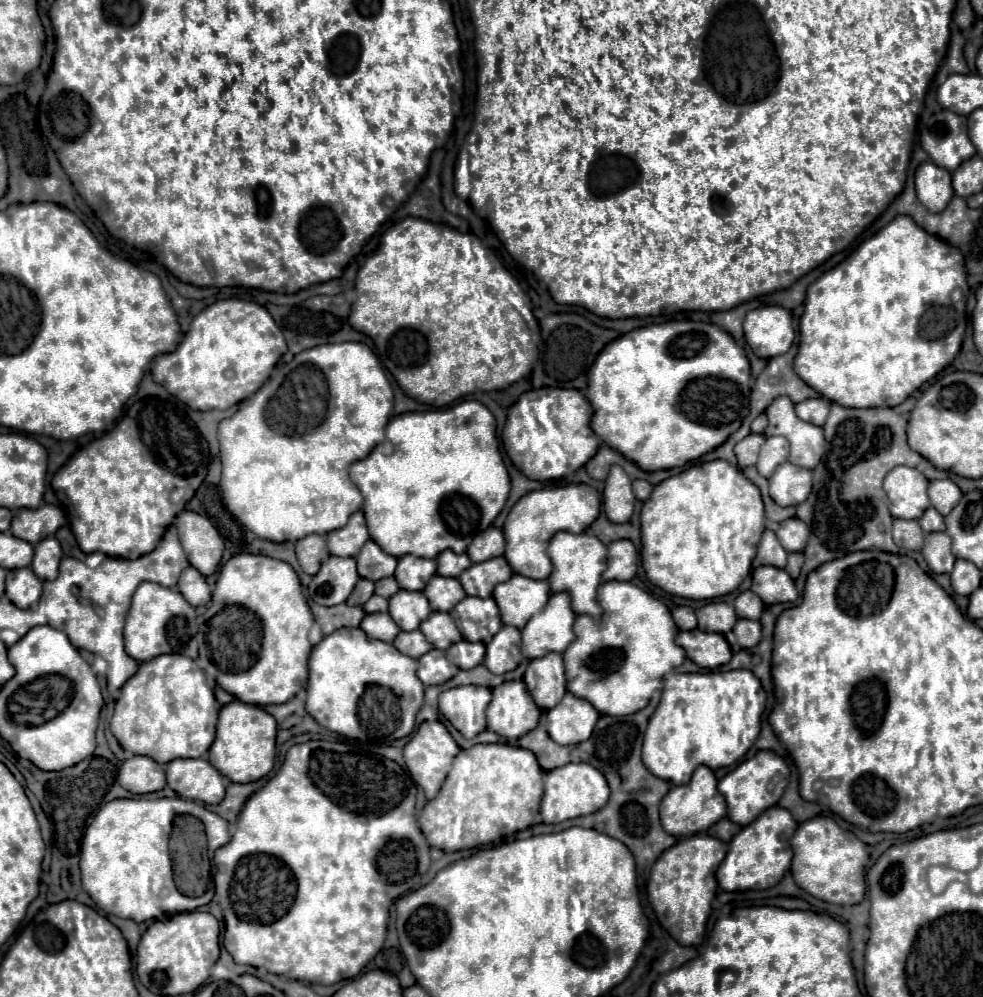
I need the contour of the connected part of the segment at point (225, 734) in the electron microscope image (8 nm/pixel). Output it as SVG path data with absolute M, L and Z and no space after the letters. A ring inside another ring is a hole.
M232 701L220 709L216 739L210 747L208 761L234 783L252 783L268 775L276 757L276 719L262 707Z

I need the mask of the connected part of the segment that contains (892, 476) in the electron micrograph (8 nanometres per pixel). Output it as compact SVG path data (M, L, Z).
M894 467L884 479L884 491L890 499L890 513L898 519L920 519L930 507L928 479L914 467Z

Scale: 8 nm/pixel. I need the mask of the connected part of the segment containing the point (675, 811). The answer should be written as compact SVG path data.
M698 767L688 785L672 787L660 803L660 823L664 831L668 831L674 837L690 837L706 831L710 825L726 817L726 803L724 797L716 791L716 785L718 781L714 773L708 767Z

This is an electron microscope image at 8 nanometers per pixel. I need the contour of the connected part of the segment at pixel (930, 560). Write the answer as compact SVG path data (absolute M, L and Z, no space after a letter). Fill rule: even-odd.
M932 533L932 535L924 537L922 555L932 573L950 573L952 571L956 557L952 555L950 547L952 547L952 539L948 539L946 533Z

